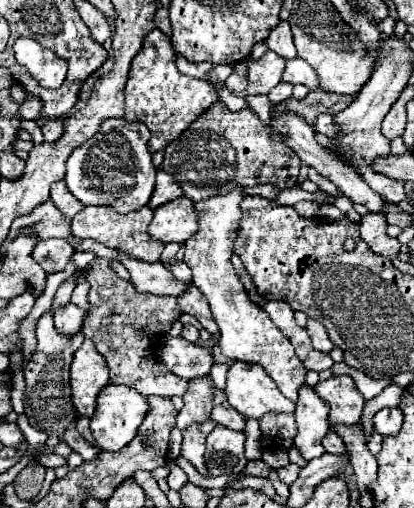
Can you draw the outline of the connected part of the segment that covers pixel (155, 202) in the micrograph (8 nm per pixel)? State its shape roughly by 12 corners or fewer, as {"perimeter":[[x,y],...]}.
{"perimeter":[[158,170],[150,208],[182,198],[182,188],[170,174]]}

